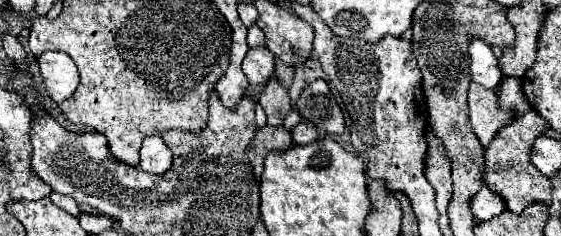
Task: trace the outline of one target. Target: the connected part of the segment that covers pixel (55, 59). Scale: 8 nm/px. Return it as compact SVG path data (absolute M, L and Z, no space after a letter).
M47 53L47 59L37 59L39 71L45 81L45 89L53 101L69 99L79 85L79 71L73 59L66 53Z

